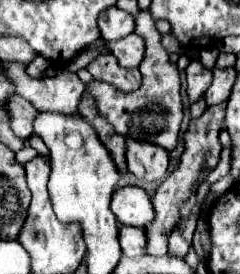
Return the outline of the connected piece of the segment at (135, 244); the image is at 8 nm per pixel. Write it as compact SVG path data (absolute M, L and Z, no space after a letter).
M120 226L120 248L124 256L144 256L146 254L146 230L136 226Z

